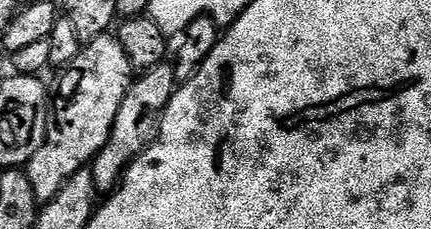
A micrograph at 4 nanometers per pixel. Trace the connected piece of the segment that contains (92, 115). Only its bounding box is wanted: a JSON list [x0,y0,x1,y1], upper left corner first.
[23,34,131,202]

